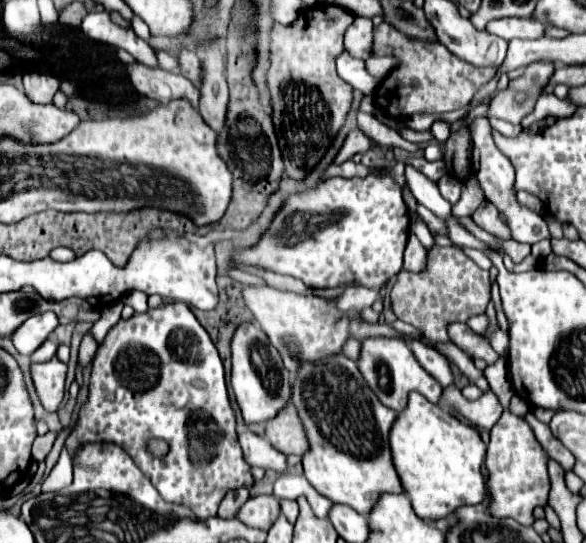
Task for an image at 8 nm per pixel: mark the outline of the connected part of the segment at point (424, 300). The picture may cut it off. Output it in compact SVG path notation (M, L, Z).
M433 244L427 248L427 254L431 254L427 274L411 274L409 270L401 270L397 274L397 282L391 290L391 306L399 320L421 328L429 340L449 342L447 324L455 320L467 322L473 314L483 312L489 304L489 272L481 270L471 258L467 258L459 246Z

